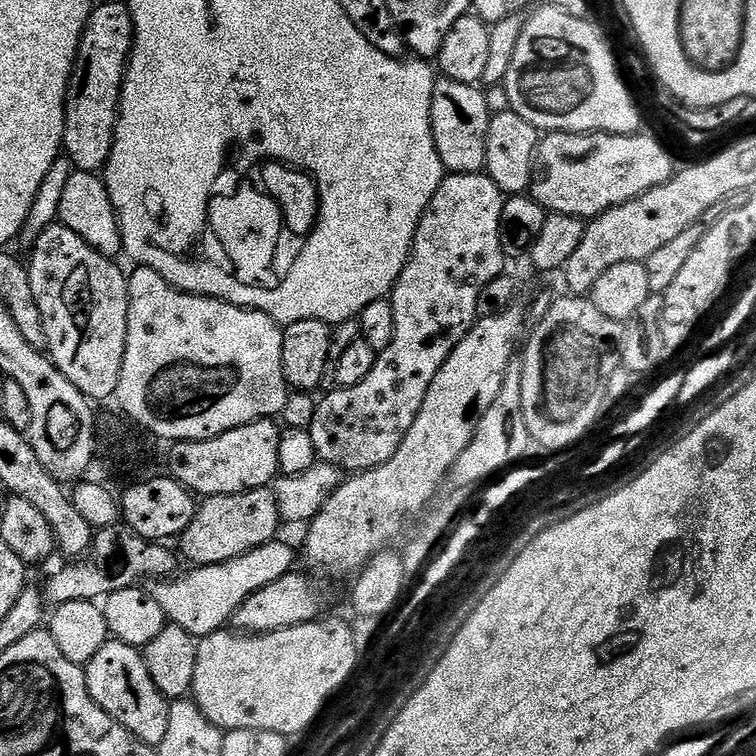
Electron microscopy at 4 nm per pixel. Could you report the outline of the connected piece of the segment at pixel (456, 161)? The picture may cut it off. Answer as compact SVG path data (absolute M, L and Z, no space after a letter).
M437 79L430 102L430 122L438 158L452 174L483 173L486 162L486 142L494 113L487 108L485 93L475 84Z

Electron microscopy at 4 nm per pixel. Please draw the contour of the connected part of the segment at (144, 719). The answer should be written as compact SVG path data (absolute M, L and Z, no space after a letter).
M109 638L90 658L84 668L86 686L90 690L90 698L114 718L130 734L134 734L142 742L159 746L162 738L166 738L166 722L168 721L169 700L154 686L154 678L150 678L150 670L146 670L144 653L139 648L130 646L126 642Z

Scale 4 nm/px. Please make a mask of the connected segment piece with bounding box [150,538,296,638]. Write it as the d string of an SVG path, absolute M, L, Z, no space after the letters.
M277 538L270 541L266 546L258 546L250 550L250 554L242 554L238 558L230 558L230 562L222 562L214 566L192 566L188 573L177 574L163 580L155 581L151 585L150 591L154 602L162 606L162 614L169 624L176 624L182 630L186 630L192 636L203 638L215 632L227 629L232 622L232 616L250 598L250 594L258 594L262 586L270 586L270 582L278 582L287 572L293 571L296 556L292 553L292 548L288 544L283 544L283 539Z

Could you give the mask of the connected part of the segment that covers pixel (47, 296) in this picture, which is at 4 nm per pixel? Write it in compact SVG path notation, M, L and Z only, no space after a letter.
M62 223L51 224L31 245L32 260L27 261L30 286L34 286L34 299L38 301L38 314L42 314L42 326L46 330L47 355L78 386L83 396L93 402L112 400L118 390L122 374L122 362L126 354L128 333L128 276L110 256L98 254L74 230Z

